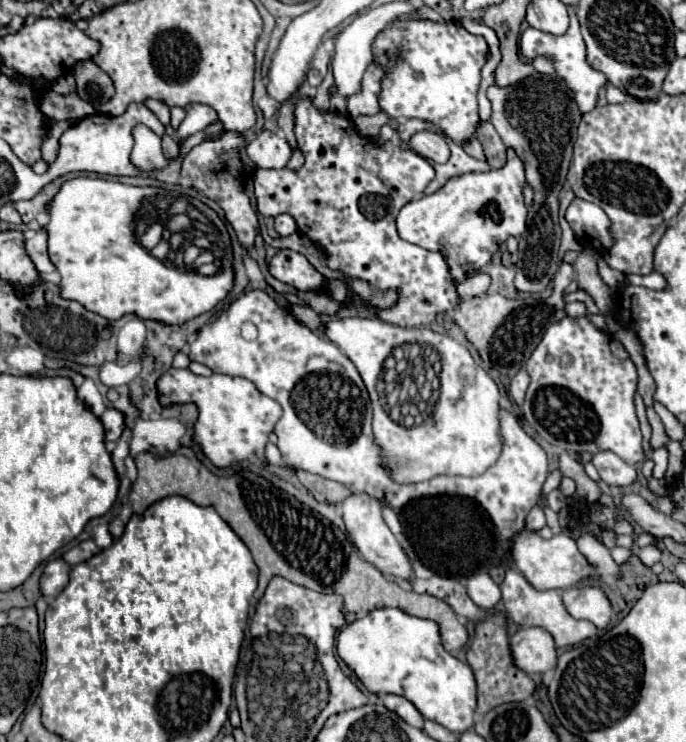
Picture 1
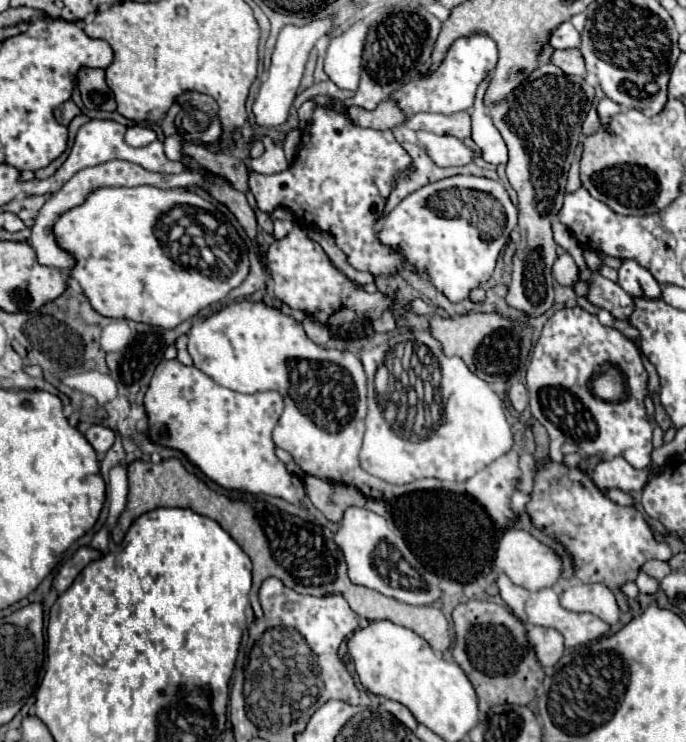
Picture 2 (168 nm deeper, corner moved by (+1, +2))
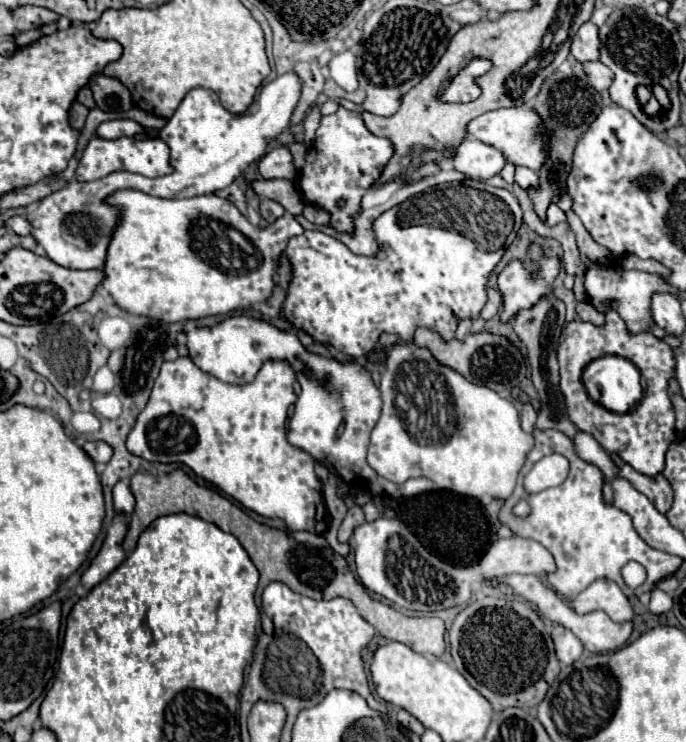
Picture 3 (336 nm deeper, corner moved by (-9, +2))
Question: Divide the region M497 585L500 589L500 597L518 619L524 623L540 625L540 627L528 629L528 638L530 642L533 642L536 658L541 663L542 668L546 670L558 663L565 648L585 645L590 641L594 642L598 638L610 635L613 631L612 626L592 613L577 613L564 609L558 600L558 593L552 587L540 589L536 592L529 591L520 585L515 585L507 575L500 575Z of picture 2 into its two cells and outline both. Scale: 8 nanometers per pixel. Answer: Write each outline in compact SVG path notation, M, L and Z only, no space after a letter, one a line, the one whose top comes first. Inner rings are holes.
M500 575L500 577L498 577L497 585L498 589L500 589L500 597L502 597L504 603L506 603L518 619L521 619L524 623L532 623L532 625L556 629L556 631L564 636L565 648L585 645L590 641L594 642L598 638L610 635L613 631L612 626L592 613L577 613L564 609L558 600L558 593L556 593L552 587L540 589L536 592L529 591L529 589L520 587L520 585L515 585L507 575Z
M530 627L528 638L530 642L533 642L536 658L542 668L549 670L561 659L565 650L565 639L556 629Z

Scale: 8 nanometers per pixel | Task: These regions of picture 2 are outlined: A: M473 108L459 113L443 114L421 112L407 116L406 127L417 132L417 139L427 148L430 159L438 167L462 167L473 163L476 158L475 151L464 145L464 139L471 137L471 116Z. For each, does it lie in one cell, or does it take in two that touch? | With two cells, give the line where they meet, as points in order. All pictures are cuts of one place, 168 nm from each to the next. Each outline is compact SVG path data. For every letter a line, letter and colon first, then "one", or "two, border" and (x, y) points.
A: two, border (417, 132), (421, 129), (438, 134), (450, 134), (463, 141)

